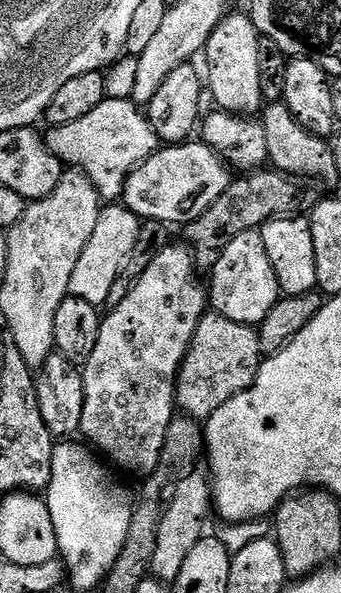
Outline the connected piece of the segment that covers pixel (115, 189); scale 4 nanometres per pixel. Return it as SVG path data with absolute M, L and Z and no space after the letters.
M108 96L93 108L93 112L81 116L81 120L50 127L45 134L49 152L68 167L78 168L89 176L100 199L107 204L115 204L122 199L128 176L161 146L146 113L134 101L124 98Z

